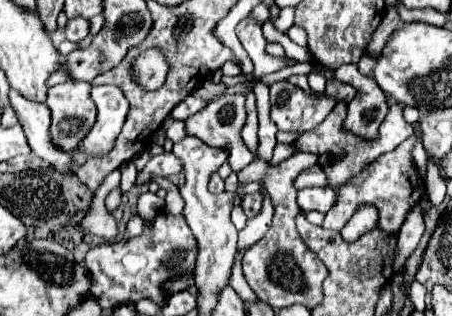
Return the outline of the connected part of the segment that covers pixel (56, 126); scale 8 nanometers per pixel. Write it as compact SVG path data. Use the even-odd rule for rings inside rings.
M67 80L63 84L49 88L46 105L51 110L51 138L59 150L73 152L77 148L77 144L85 138L85 134L93 128L97 112L95 112L93 100L89 96L89 90L91 90L91 84L73 82L73 80Z

